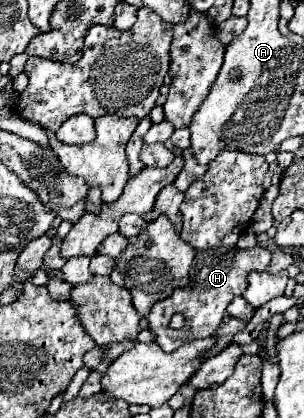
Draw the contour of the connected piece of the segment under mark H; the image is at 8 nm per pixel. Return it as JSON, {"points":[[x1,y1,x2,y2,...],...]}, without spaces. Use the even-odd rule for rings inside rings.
{"points":[[259,244,255,248,249,248,249,250,221,246,221,248,215,248,215,250,197,252,197,254,207,254,207,256,197,258,197,262,193,264,193,268,189,272,191,286,187,290,173,292,173,296,167,298,167,300,157,302,151,310,151,314,147,316,147,320,151,322,151,332,157,336,157,344,165,352,173,352,189,340,199,340,199,338,213,336,215,330,219,328,219,324,223,320,223,314,225,314,227,306,231,304,231,300,235,296,241,296,243,290,249,286,247,276,251,272,265,272,267,266,271,264,271,256,273,256,271,250,267,250],[177,312,181,312,185,316,185,326,181,330,171,330,169,320]]}

